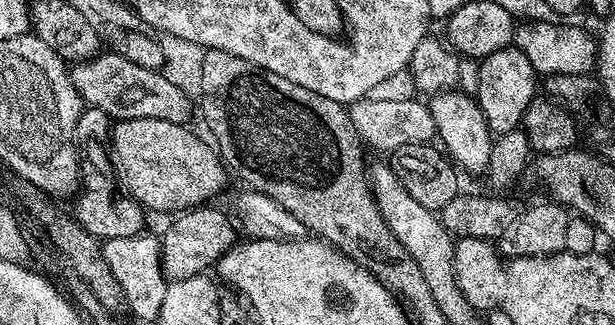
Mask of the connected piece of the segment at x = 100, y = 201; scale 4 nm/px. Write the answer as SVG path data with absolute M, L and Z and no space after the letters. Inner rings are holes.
M86 106L82 112L77 126L77 138L84 145L85 160L82 162L82 182L79 192L74 198L75 205L71 208L74 219L83 225L92 236L99 241L118 239L119 237L131 237L142 234L145 221L144 208L125 203L126 196L118 195L114 185L117 185L117 174L114 162L110 154L99 149L97 141L105 142L110 138L113 120L103 109Z

